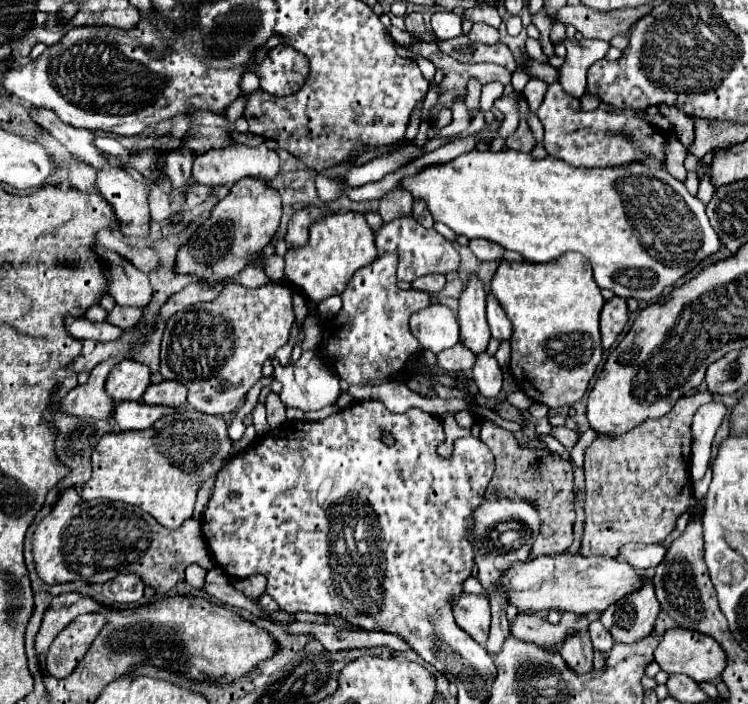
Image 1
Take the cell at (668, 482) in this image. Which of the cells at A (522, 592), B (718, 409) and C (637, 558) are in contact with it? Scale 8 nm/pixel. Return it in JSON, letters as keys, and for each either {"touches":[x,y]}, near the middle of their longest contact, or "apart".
{"A":{"touches":[598,555]},"B":{"touches":[692,437]},"C":{"touches":[636,542]}}

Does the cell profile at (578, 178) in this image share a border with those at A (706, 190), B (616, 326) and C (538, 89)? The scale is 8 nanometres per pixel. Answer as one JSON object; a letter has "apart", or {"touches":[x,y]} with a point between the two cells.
{"A":{"touches":[700,199]},"B":{"touches":[621,297]},"C":"apart"}

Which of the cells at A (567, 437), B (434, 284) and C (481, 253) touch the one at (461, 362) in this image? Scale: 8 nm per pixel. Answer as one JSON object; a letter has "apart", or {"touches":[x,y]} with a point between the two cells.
{"A":"apart","B":"apart","C":"apart"}

